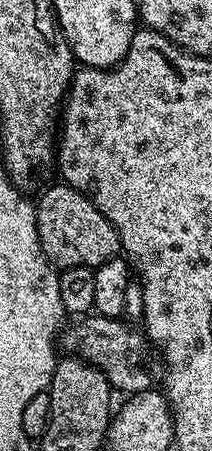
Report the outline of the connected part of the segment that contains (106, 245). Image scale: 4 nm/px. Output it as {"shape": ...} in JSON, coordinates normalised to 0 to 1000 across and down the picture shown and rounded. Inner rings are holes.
{"shape":[[[264,404],[170,446],[175,508],[203,563],[231,583],[302,599],[354,590],[410,590],[443,599],[561,559],[552,512],[486,483],[486,475],[387,426],[358,426],[302,404]]]}

